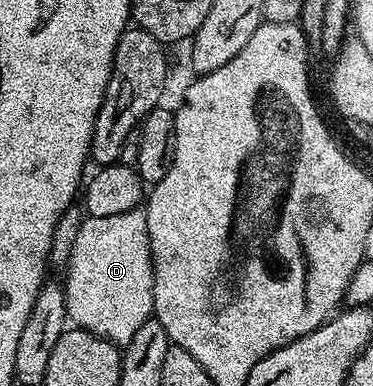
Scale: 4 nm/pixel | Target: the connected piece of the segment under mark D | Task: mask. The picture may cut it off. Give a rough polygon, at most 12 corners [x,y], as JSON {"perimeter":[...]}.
{"perimeter":[[145,212],[87,216],[66,316],[125,347],[154,312]]}

